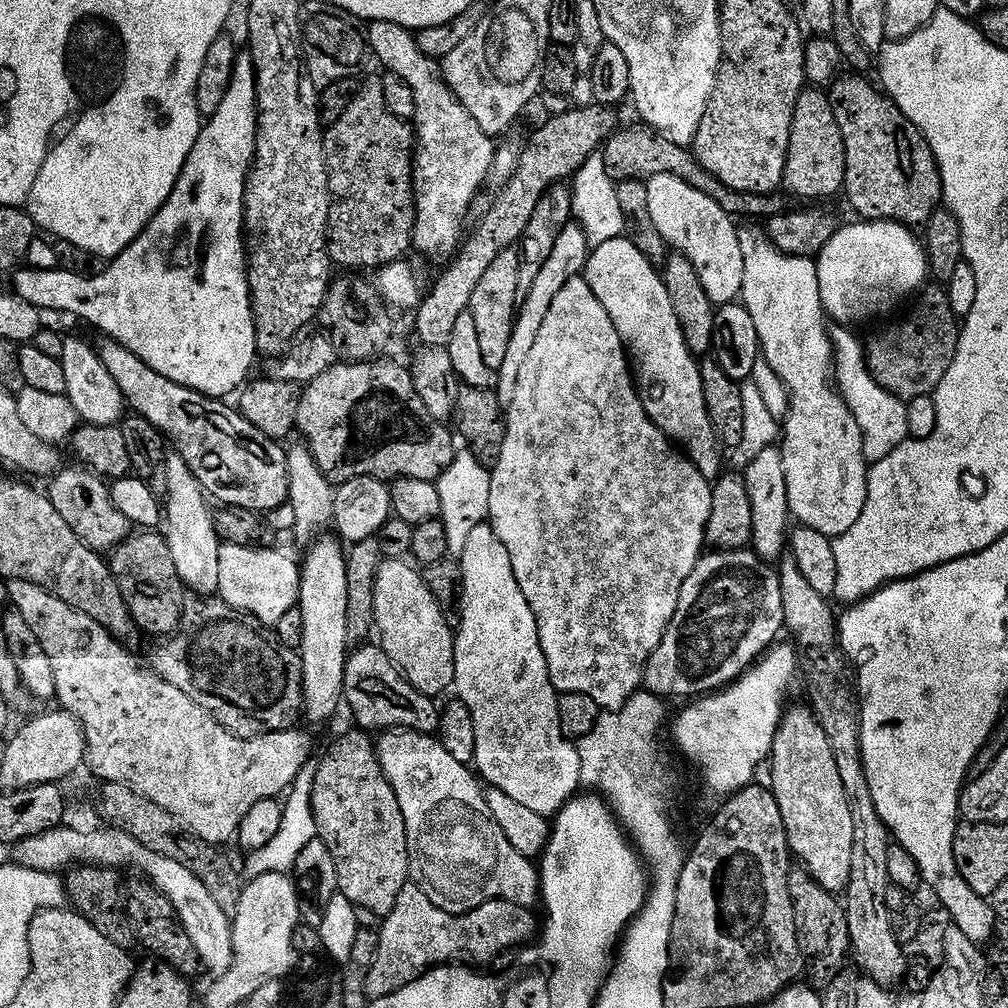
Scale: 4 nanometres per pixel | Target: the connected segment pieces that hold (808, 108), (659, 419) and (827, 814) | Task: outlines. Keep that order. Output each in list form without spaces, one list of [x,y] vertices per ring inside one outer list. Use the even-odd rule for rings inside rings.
[[[811,86],[805,87],[800,93],[792,119],[783,187],[804,200],[812,200],[808,202],[824,202],[827,196],[841,195],[845,178],[846,150],[829,93]]]
[[[619,238],[591,249],[582,275],[590,290],[594,290],[594,298],[610,314],[618,338],[622,338],[646,414],[708,481],[715,481],[722,472],[721,449],[706,410],[701,361],[686,346],[682,326],[678,326],[678,317],[674,315],[670,294],[666,294],[657,265],[649,262],[638,246]]]
[[[789,707],[780,720],[780,729],[774,738],[770,757],[772,781],[770,787],[774,798],[778,798],[778,810],[782,810],[784,833],[788,839],[788,850],[807,872],[815,878],[818,886],[828,892],[843,893],[850,882],[850,861],[854,850],[854,818],[850,818],[850,802],[846,802],[846,789],[838,774],[838,762],[834,762],[834,750],[830,750],[830,738],[822,730],[811,707]]]

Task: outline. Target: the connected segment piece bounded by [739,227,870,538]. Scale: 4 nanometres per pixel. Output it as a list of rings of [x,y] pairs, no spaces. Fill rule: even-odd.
[[[756,228],[739,229],[740,245],[742,246],[742,262],[746,262],[746,270],[742,273],[742,290],[740,291],[742,303],[746,310],[750,310],[750,318],[754,318],[754,327],[758,329],[758,338],[760,339],[760,351],[762,353],[763,363],[778,374],[778,378],[788,387],[788,415],[782,420],[782,443],[779,445],[782,454],[782,462],[786,466],[786,494],[790,498],[790,510],[792,511],[792,520],[797,525],[818,530],[818,534],[829,538],[835,538],[846,534],[858,518],[862,518],[862,506],[866,506],[868,497],[868,469],[870,464],[864,456],[864,436],[855,420],[855,414],[848,408],[844,401],[843,394],[834,383],[834,349],[832,347],[832,333],[830,331],[830,321],[824,315],[822,306],[822,290],[818,290],[818,270],[816,269],[815,259],[806,256],[787,256],[784,252],[779,252],[768,239],[763,231]]]

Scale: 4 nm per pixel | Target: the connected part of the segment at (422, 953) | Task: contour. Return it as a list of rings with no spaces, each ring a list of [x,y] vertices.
[[[410,882],[402,886],[402,894],[398,894],[394,910],[390,910],[390,914],[383,917],[383,927],[379,929],[380,949],[376,951],[372,965],[364,973],[364,985],[369,1001],[381,1000],[402,990],[431,969],[441,966],[484,966],[480,964],[488,964],[491,960],[498,959],[503,952],[508,952],[511,948],[523,949],[531,941],[528,939],[532,935],[533,939],[538,932],[538,920],[532,915],[534,915],[533,909],[523,908],[514,902],[491,900],[472,912],[463,912],[462,915],[455,916],[434,906],[434,902],[426,898],[426,894],[417,884]]]

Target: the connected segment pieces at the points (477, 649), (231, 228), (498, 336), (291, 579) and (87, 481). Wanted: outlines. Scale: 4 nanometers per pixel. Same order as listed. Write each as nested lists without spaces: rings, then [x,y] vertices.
[[[485,522],[474,527],[458,563],[464,587],[460,590],[460,622],[454,632],[454,692],[473,715],[477,742],[475,771],[488,788],[502,790],[502,794],[534,810],[534,814],[555,817],[581,791],[580,759],[576,744],[565,736],[560,725],[560,696],[552,685],[546,654],[542,654],[534,610],[530,610],[530,602],[526,602],[526,594],[522,594],[518,578],[514,578],[510,554],[506,546],[502,546],[498,534],[494,534],[491,523]]]
[[[237,55],[234,74],[230,78],[230,86],[226,90],[226,98],[222,98],[222,106],[212,116],[207,117],[206,123],[201,127],[198,134],[198,142],[194,142],[194,150],[190,150],[190,158],[186,158],[186,166],[182,166],[182,174],[162,210],[154,214],[154,218],[138,234],[138,238],[129,248],[122,250],[122,254],[117,256],[105,267],[103,272],[96,276],[79,276],[70,274],[62,267],[52,270],[34,269],[24,266],[15,273],[16,288],[15,295],[26,298],[30,306],[39,308],[45,313],[65,312],[68,316],[77,316],[80,320],[85,320],[92,328],[97,328],[109,340],[117,340],[122,346],[126,346],[150,370],[158,370],[162,378],[170,378],[170,382],[178,382],[178,386],[186,386],[195,392],[201,392],[203,396],[214,396],[217,398],[228,398],[232,391],[243,389],[246,381],[253,375],[252,367],[258,361],[256,350],[256,319],[252,313],[252,291],[248,285],[248,266],[246,263],[246,233],[244,230],[244,195],[248,185],[248,172],[252,168],[252,160],[256,156],[256,67],[252,64],[251,55]]]
[[[516,248],[498,254],[497,260],[486,269],[486,275],[478,281],[478,286],[474,289],[474,298],[468,307],[468,311],[474,314],[482,359],[494,373],[500,371],[502,361],[506,359],[506,353],[510,346],[510,334],[514,334],[516,313],[522,299],[522,293],[518,286],[519,269],[520,253]]]
[[[221,543],[218,554],[218,563],[222,565],[218,574],[219,599],[230,605],[233,612],[244,612],[265,626],[274,626],[278,618],[285,617],[286,610],[300,603],[301,565],[296,565],[286,553],[276,551],[275,547],[247,548]]]
[[[65,467],[51,477],[49,484],[52,485],[46,488],[46,494],[50,502],[54,502],[54,510],[62,514],[66,526],[70,526],[70,530],[74,530],[78,538],[82,538],[87,548],[93,548],[95,552],[101,554],[111,553],[133,535],[134,525],[126,518],[122,518],[122,514],[112,501],[111,487],[101,477],[91,470],[75,467]]]

